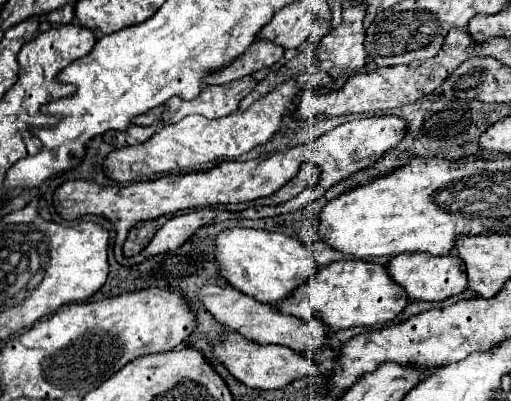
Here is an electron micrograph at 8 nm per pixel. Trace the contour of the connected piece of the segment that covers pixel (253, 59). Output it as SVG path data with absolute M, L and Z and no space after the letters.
M253 41L251 47L237 57L231 65L219 69L217 73L211 73L207 79L203 79L203 83L207 85L227 85L235 79L241 79L245 75L253 75L259 69L271 67L273 63L277 63L283 57L285 49L275 45L275 43L267 43L267 41Z

